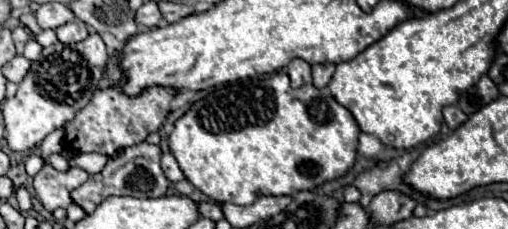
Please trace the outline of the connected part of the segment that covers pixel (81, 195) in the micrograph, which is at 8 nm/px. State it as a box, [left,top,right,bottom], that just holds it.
[72,141,170,213]

